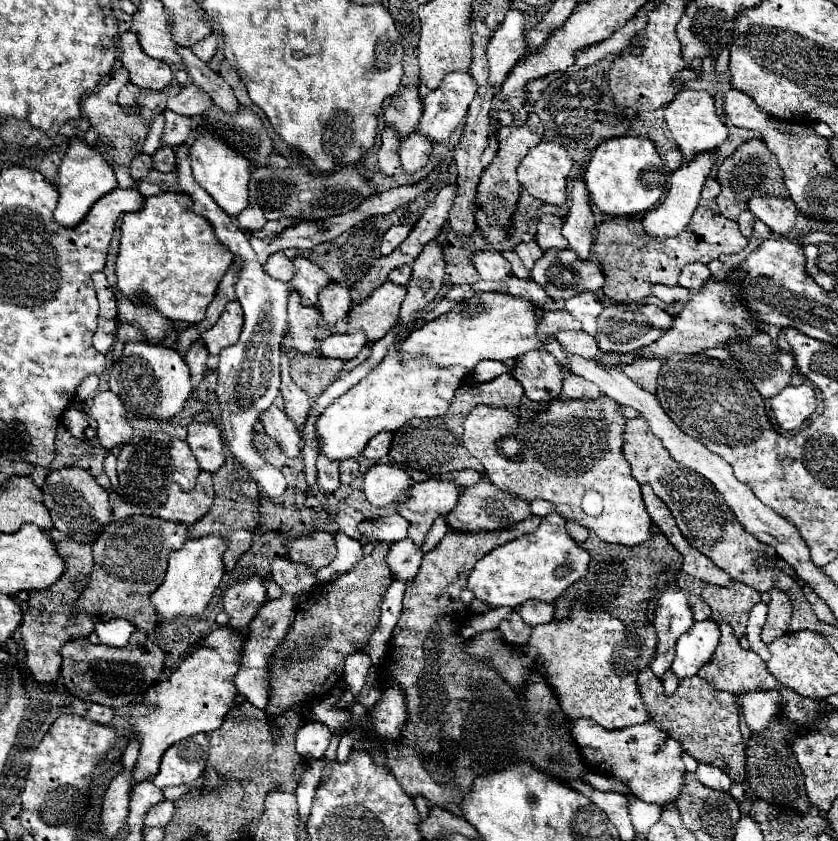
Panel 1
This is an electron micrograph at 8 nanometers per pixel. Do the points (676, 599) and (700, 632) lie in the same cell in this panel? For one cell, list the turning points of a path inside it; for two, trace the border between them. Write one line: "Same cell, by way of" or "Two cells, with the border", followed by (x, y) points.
Two cells, with the border (671, 669), (671, 665), (675, 660), (675, 647), (677, 641), (683, 633), (686, 633), (694, 625), (694, 622)

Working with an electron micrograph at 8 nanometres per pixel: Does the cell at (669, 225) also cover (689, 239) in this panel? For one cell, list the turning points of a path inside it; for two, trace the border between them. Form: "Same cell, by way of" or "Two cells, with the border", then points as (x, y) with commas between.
Two cells, with the border (640, 217), (644, 234), (647, 237), (654, 240), (672, 239), (685, 230), (685, 227), (691, 222), (693, 213), (702, 204)

